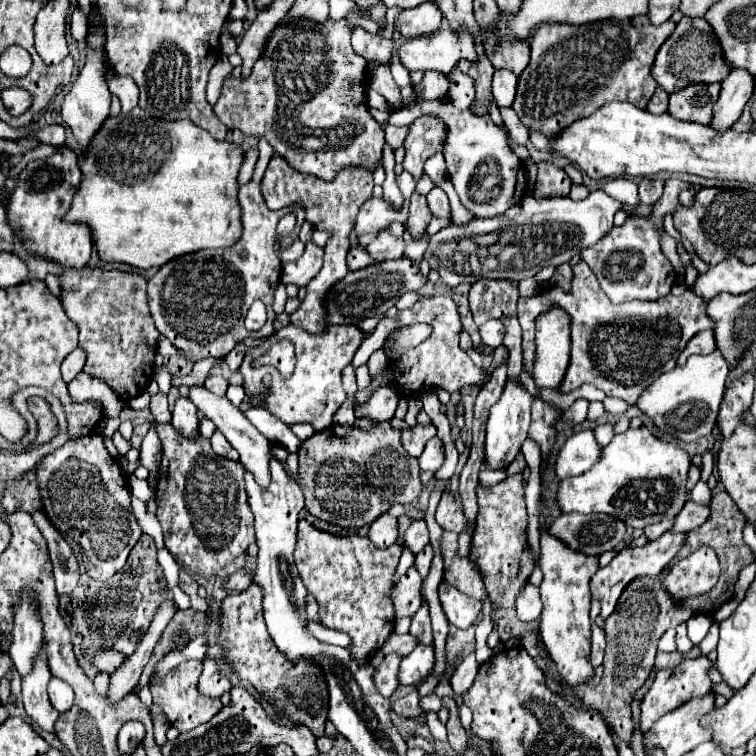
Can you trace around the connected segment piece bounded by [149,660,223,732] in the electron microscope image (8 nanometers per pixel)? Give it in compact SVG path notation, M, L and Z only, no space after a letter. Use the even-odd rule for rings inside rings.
M187 660L187 662L181 662L177 668L169 670L163 680L157 680L155 674L151 676L149 684L151 684L151 694L153 694L153 704L161 706L171 726L175 726L179 732L189 732L195 726L209 722L223 708L219 698L205 698L203 694L197 694L197 682L199 682L201 670L203 670L201 662Z

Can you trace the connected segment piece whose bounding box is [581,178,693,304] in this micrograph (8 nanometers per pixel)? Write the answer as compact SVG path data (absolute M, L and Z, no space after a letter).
M671 178L665 182L665 192L657 204L653 204L653 214L649 218L629 216L623 226L611 228L609 234L601 238L601 242L581 250L581 260L589 264L589 268L599 278L603 292L609 296L613 304L621 304L627 300L659 300L671 292L675 282L675 270L671 262L663 256L659 236L663 232L663 216L673 214L679 206L679 192L689 190L693 184Z

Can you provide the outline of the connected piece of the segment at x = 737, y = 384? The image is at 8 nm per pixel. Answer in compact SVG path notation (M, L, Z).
M745 372L741 378L735 378L731 386L727 386L725 398L719 410L719 422L717 422L725 438L729 438L735 426L741 422L741 414L749 410L751 398L753 398L753 386L755 386L755 380L751 372Z

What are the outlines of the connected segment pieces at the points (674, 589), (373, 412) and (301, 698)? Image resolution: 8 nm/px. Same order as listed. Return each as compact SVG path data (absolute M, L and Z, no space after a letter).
M702 546L688 557L677 561L663 578L665 590L673 598L689 598L709 592L719 580L719 560L713 549Z
M379 388L369 402L365 402L363 406L357 406L355 408L355 416L357 418L363 418L363 416L369 416L377 422L383 422L383 420L391 420L393 414L395 414L395 408L397 408L397 402L399 402L399 394L393 390L393 388Z
M253 584L249 590L241 594L231 594L221 604L221 634L219 644L225 650L229 666L247 682L251 682L273 706L275 710L283 710L291 720L303 724L313 730L319 738L323 736L323 728L327 722L327 686L323 674L317 670L313 662L291 664L269 638L263 610L261 610L263 594Z

